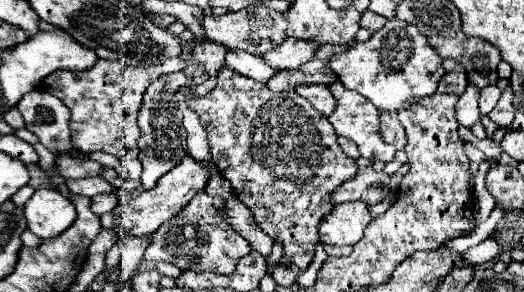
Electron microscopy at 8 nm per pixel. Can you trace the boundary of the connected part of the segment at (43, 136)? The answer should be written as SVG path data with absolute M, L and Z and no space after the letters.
M34 90L22 96L16 104L24 116L26 128L36 134L38 142L52 154L68 154L72 150L70 142L70 110L48 92Z

